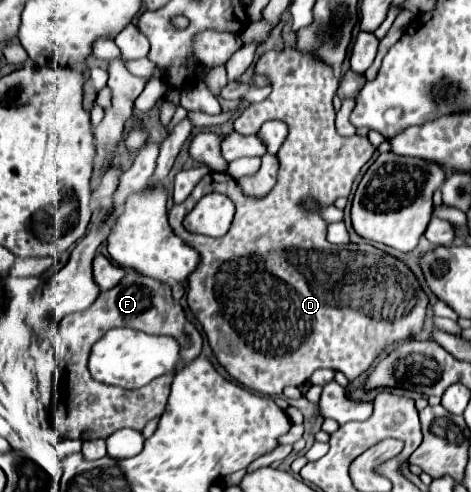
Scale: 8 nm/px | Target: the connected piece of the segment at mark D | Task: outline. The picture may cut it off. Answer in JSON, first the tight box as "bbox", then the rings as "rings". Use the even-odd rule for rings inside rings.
{"bbox":[168,48,428,396],"rings":[[[288,48],[280,52],[266,52],[256,62],[256,72],[270,78],[272,94],[264,102],[244,108],[234,122],[234,130],[240,134],[256,134],[268,120],[286,122],[290,134],[276,154],[280,162],[276,186],[268,196],[254,198],[246,196],[228,172],[208,172],[182,204],[172,206],[168,220],[174,232],[202,256],[200,266],[188,276],[188,306],[202,324],[218,362],[247,389],[266,396],[278,396],[286,386],[302,386],[318,368],[338,370],[348,380],[358,378],[372,366],[386,346],[406,342],[422,332],[428,294],[402,260],[384,254],[370,244],[358,244],[354,246],[354,252],[352,246],[330,244],[326,240],[328,224],[324,218],[318,212],[304,208],[306,198],[316,200],[318,206],[324,208],[332,206],[336,198],[348,196],[360,168],[376,150],[368,138],[358,134],[344,138],[336,132],[332,98],[338,90],[338,78],[332,68],[318,62],[312,54]],[[208,192],[222,192],[236,204],[236,216],[226,236],[208,238],[184,230],[184,216]]]}

